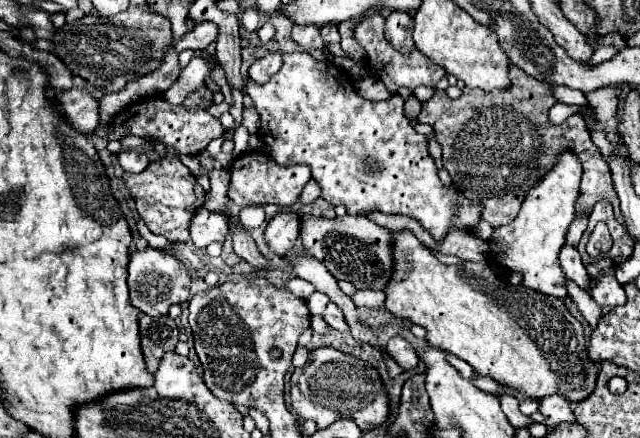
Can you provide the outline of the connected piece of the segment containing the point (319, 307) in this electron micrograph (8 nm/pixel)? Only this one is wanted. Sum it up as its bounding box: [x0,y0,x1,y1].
[307,292,328,316]

